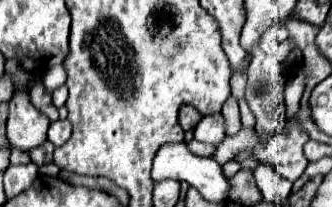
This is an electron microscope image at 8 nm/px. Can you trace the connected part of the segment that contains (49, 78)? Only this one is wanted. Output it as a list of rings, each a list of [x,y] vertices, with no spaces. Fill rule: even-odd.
[[[55,66],[55,68],[51,68],[51,70],[47,70],[45,74],[43,74],[43,86],[47,88],[47,90],[55,90],[55,88],[59,88],[59,86],[63,86],[65,84],[65,80],[67,80],[67,72],[65,72],[65,68],[63,66]]]

